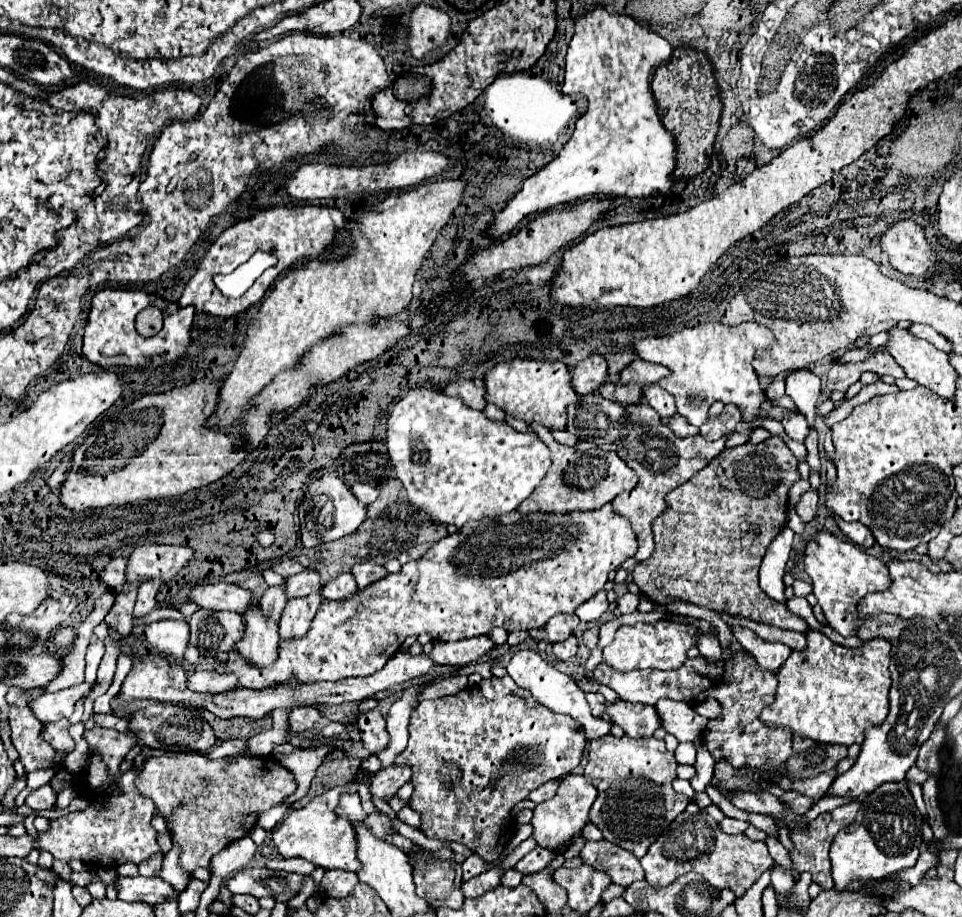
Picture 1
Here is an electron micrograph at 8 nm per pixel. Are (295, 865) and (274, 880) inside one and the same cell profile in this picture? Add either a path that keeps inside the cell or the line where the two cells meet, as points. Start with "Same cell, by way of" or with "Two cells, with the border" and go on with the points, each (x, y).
Two cells, with the border (265, 867), (266, 869), (272, 871), (287, 871), (290, 873), (301, 873), (307, 875), (308, 877)

